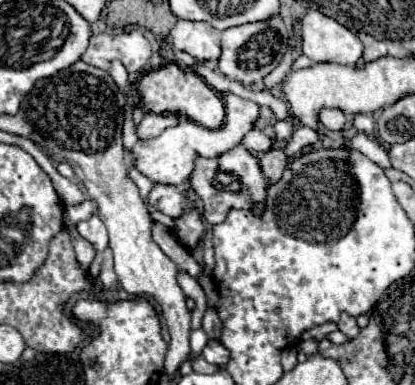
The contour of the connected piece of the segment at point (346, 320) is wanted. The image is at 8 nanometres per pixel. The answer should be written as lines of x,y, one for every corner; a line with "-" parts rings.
342,314
340,322
338,322
338,330
340,330
344,336
348,336
348,338
356,338
358,332
360,332
360,328
358,328
358,324
356,324
356,318
352,318
352,316
348,316
348,314

